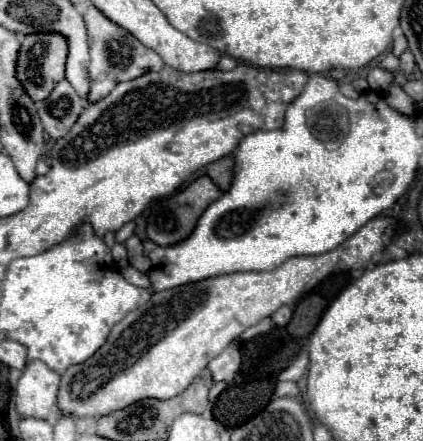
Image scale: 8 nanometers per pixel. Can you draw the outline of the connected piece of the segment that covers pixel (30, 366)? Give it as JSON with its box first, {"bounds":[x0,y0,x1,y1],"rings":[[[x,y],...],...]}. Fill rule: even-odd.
{"bounds":[17,361,61,419],"rings":[[[29,361],[17,385],[17,411],[23,417],[49,419],[55,409],[61,375],[43,361]]]}

